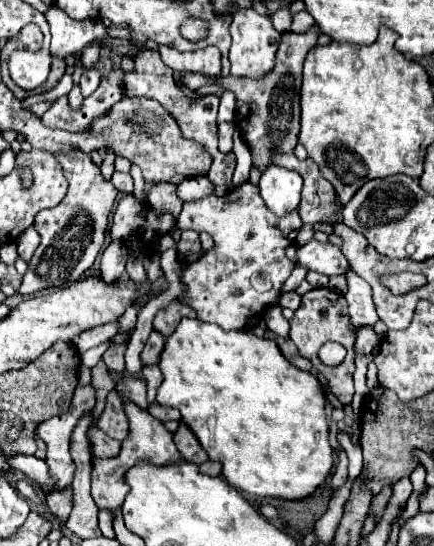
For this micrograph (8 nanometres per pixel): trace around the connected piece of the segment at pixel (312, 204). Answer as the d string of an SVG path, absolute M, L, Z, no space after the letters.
M271 151L271 161L283 167L289 167L303 177L299 215L305 225L315 225L315 223L337 225L339 223L337 211L343 205L335 189L327 185L327 181L325 181L325 193L323 193L323 175L311 157L307 157L305 161L299 161L293 153Z

